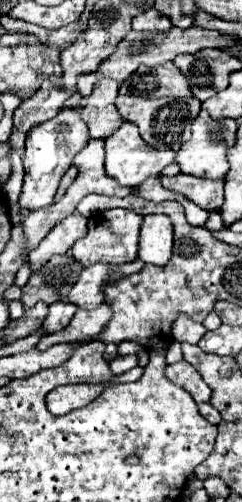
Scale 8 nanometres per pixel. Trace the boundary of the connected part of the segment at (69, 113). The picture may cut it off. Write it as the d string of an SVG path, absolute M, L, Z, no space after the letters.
M83 101L77 109L63 109L63 111L59 111L59 115L55 119L49 119L45 123L33 127L27 133L25 157L23 157L25 181L23 181L23 193L19 197L21 207L27 207L33 211L33 209L41 209L41 207L47 207L53 203L53 197L55 197L55 191L57 191L57 185L59 185L63 173L71 167L73 157L85 147L87 139L91 139L87 125L83 123L81 113L79 113L81 107L83 107Z

